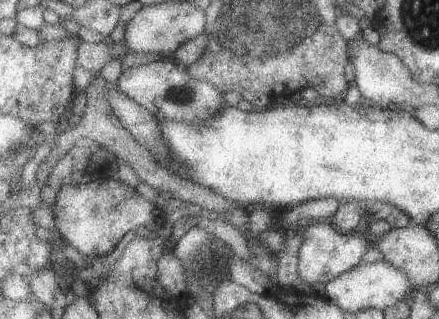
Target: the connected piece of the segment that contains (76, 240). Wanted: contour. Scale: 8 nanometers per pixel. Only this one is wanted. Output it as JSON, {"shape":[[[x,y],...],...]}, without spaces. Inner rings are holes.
{"shape":[[[115,177],[108,179],[92,180],[85,184],[66,183],[60,188],[57,202],[52,205],[54,210],[59,235],[62,243],[71,245],[76,251],[82,253],[85,258],[99,256],[108,253],[124,235],[132,234],[139,225],[147,225],[153,229],[160,227],[163,212],[154,205],[140,197],[139,193],[128,185],[124,185]]]}

